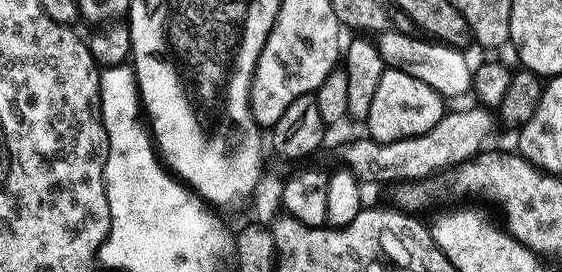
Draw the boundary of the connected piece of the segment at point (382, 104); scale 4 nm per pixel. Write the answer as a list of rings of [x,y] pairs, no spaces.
[[[386,67],[379,87],[375,89],[375,99],[367,121],[368,135],[379,143],[393,143],[397,139],[427,134],[447,112],[446,101],[435,89],[418,78],[405,74],[402,70]]]

